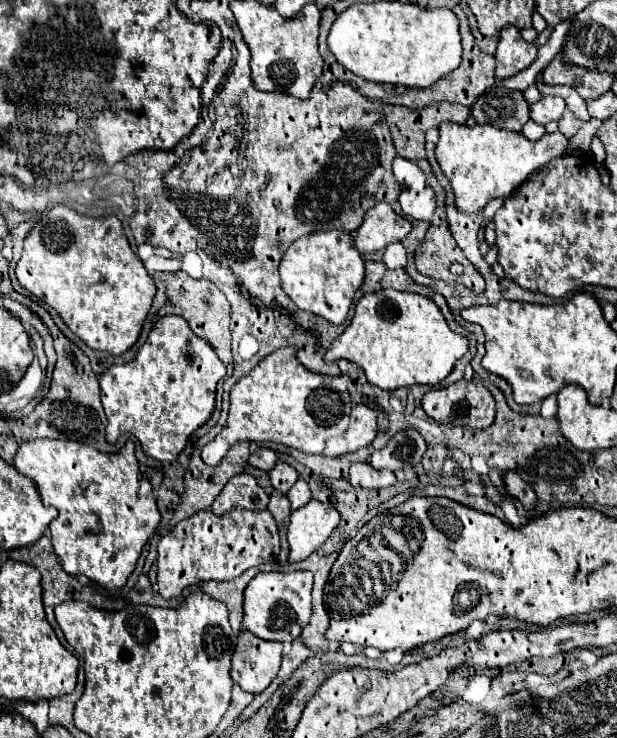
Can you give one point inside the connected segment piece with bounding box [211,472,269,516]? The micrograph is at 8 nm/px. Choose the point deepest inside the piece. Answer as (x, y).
(242, 491)

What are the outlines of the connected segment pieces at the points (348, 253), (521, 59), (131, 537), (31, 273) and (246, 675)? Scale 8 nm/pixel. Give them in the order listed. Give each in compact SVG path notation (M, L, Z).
M315 232L295 240L279 264L281 288L293 300L299 310L317 314L331 324L343 324L353 302L353 294L363 284L365 266L361 254L353 246L353 238L347 232Z
M503 28L495 58L497 58L495 74L499 80L503 80L531 66L533 60L537 58L537 48L535 44L525 42L521 38L519 28Z
M27 440L19 446L13 466L23 476L31 478L37 484L41 494L41 502L45 506L55 506L59 516L49 524L51 530L51 544L53 550L63 566L63 570L71 576L85 574L91 582L107 590L119 590L131 572L137 566L139 554L157 528L161 514L155 504L153 488L147 476L139 470L139 462L135 458L133 442L127 442L119 452L107 454L99 452L87 444L79 442L59 442L59 440Z
M63 204L51 208L27 234L21 260L15 266L15 274L19 284L29 294L51 306L67 324L67 328L89 348L109 354L123 354L137 342L155 294L153 278L147 274L139 256L131 250L129 240L121 230L121 222L115 216L89 218Z
M243 630L237 638L237 648L231 660L233 682L245 692L263 692L277 676L281 666L281 650L283 644L259 640L257 636L251 636L251 632Z

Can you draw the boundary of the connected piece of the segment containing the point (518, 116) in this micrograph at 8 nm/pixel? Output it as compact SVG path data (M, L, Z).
M491 88L471 106L471 116L477 124L521 132L523 124L529 120L529 104L523 100L521 92Z

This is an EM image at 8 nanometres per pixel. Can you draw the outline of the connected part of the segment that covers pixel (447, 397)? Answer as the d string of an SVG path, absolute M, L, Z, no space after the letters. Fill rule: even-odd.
M459 380L447 388L429 390L421 406L429 418L433 418L439 424L457 424L457 426L469 426L469 428L489 428L495 420L495 400L491 392L479 382L479 380Z

